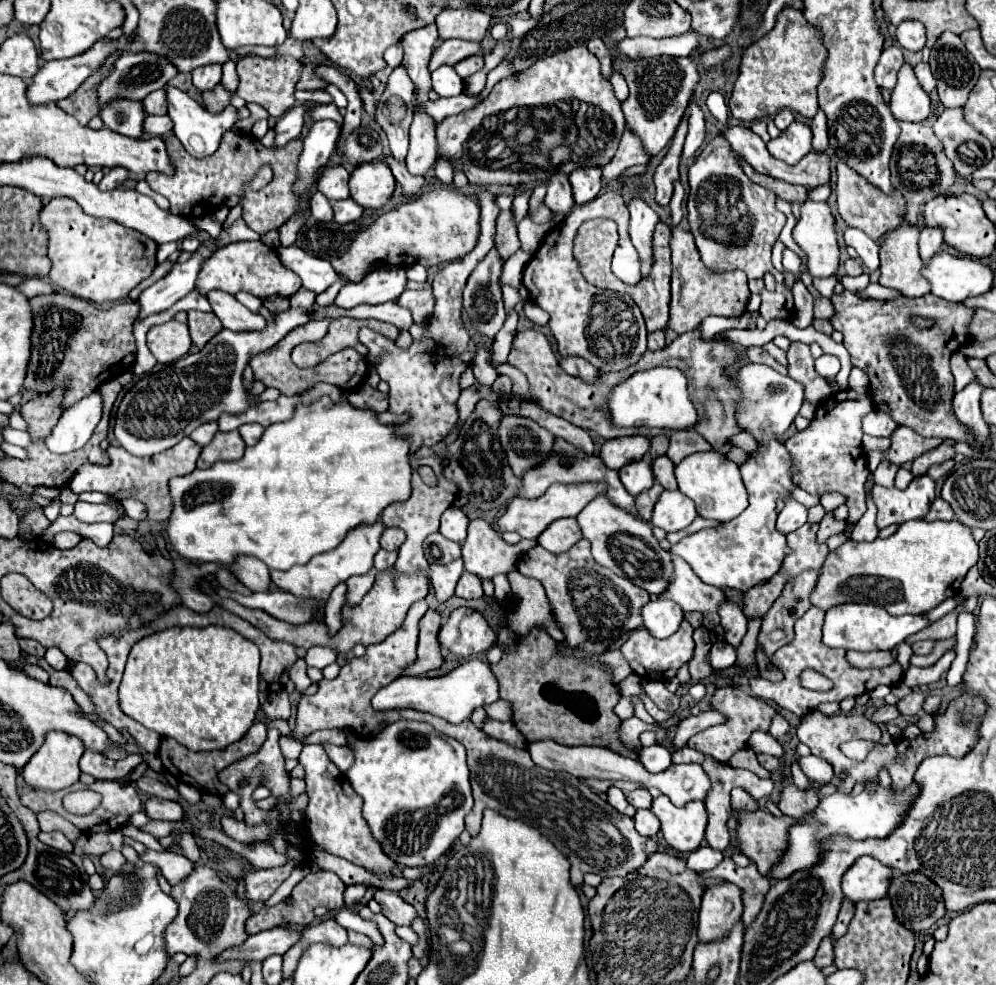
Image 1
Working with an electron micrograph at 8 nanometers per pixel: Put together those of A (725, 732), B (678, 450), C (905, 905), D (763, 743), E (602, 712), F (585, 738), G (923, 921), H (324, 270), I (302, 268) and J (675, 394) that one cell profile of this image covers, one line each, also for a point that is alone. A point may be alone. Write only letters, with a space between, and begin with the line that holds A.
A
B
C G
D
E F
H I
J

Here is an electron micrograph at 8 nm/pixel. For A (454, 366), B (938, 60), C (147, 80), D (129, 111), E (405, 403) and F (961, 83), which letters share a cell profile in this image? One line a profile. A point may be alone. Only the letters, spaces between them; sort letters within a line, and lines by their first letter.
A E
B F
C
D

